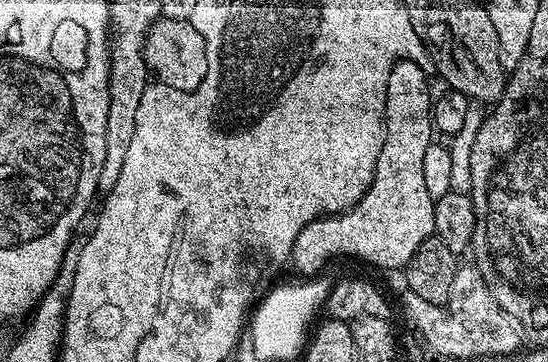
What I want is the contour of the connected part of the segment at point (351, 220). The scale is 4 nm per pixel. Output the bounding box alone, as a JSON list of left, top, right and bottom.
[292,59,435,277]

